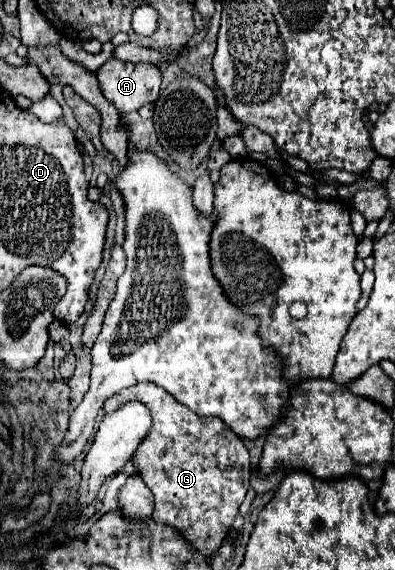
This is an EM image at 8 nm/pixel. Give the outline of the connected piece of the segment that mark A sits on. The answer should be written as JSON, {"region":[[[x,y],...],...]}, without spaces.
{"region":[[[113,57],[97,69],[97,79],[105,99],[111,101],[119,113],[131,113],[159,97],[163,77],[157,65],[125,63]]]}

